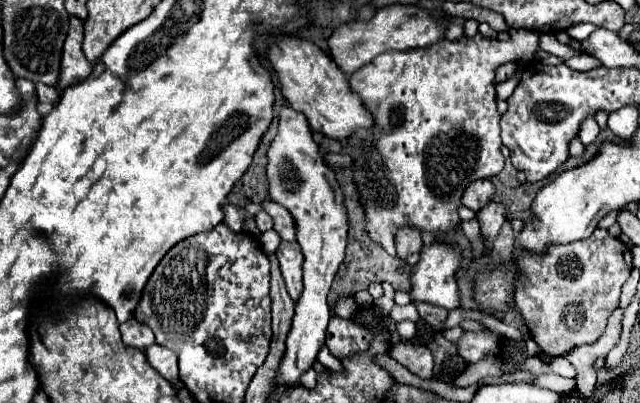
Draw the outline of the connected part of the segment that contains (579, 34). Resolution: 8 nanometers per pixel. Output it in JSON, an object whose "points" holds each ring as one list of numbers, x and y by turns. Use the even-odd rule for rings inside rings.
{"points":[[577,24,577,26,569,28,567,34,569,34,571,38,575,38,575,40,585,40,593,30,595,30,595,24]]}

